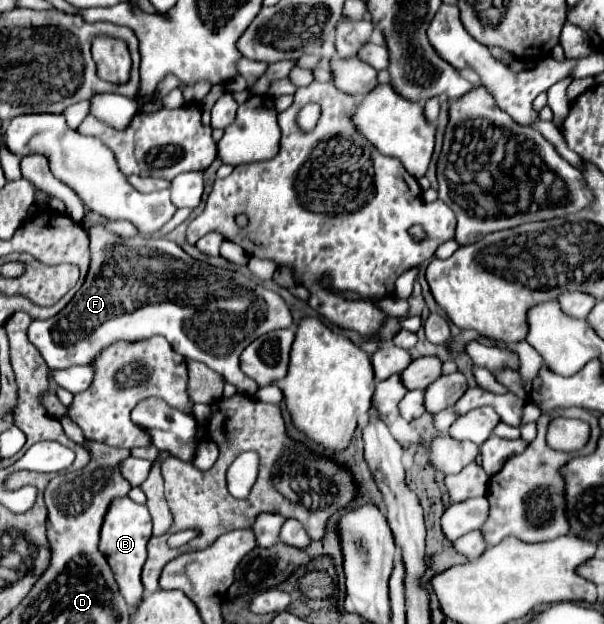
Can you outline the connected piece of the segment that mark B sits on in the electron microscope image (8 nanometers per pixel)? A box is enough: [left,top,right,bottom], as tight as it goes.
[100,496,152,608]

